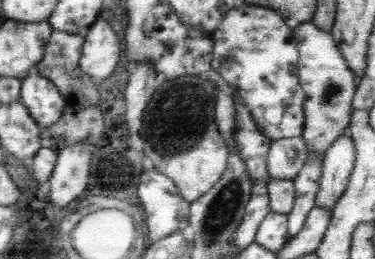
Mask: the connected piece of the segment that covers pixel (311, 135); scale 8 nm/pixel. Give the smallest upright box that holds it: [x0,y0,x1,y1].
[292,21,358,158]

